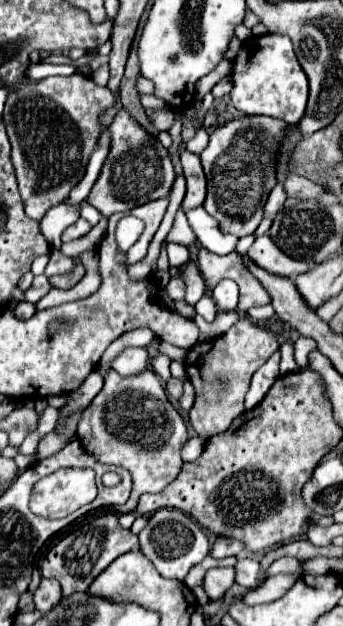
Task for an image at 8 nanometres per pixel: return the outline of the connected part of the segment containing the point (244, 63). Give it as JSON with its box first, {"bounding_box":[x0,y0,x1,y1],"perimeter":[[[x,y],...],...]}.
{"bounding_box":[229,34,307,124],"perimeter":[[[265,34],[259,38],[253,36],[247,40],[233,64],[233,90],[229,98],[231,104],[243,114],[265,114],[297,124],[299,118],[303,118],[307,104],[307,86],[291,40],[277,34]]]}

